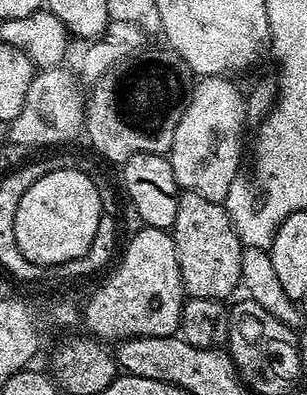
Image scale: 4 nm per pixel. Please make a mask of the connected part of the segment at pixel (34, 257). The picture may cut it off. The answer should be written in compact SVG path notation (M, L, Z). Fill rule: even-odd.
M74 167L53 170L29 187L17 206L16 217L17 247L21 247L25 259L44 267L63 267L89 251L89 243L97 235L97 223L105 215L95 184L96 178Z

